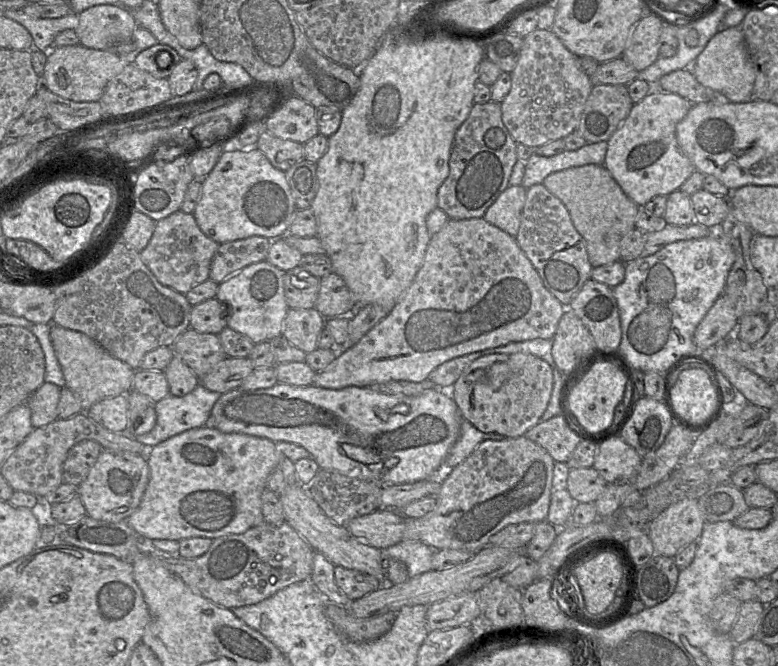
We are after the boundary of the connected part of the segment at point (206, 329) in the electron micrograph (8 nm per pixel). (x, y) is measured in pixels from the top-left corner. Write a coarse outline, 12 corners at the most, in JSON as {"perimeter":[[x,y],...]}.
{"perimeter":[[217,298],[190,310],[190,328],[218,335],[227,327],[227,305]]}

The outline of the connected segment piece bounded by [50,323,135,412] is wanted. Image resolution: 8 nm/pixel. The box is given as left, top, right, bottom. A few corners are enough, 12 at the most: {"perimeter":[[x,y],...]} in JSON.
{"perimeter":[[51,323],[65,386],[83,412],[125,395],[135,370]]}

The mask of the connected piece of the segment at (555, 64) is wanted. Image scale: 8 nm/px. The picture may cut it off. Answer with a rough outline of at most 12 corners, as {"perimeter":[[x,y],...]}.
{"perimeter":[[552,30],[523,38],[502,121],[538,148],[580,124],[593,89]]}

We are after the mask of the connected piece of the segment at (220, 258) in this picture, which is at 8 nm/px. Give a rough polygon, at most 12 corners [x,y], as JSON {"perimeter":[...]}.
{"perimeter":[[251,236],[220,244],[209,279],[220,284],[265,261],[271,241]]}

